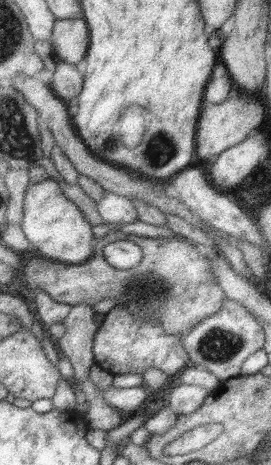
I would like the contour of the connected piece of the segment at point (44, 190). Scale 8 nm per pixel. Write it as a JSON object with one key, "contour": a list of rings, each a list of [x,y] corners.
{"contour":[[[52,179],[28,185],[26,195],[24,195],[24,217],[22,217],[20,227],[26,239],[32,243],[32,249],[40,251],[42,257],[50,261],[66,263],[66,265],[80,265],[92,257],[92,251],[94,251],[92,247],[96,241],[90,233],[92,225],[86,221],[78,205],[74,205],[62,195],[60,185]]]}

